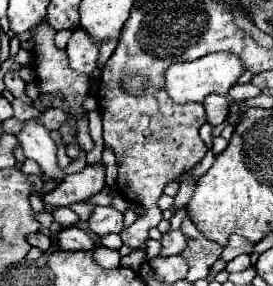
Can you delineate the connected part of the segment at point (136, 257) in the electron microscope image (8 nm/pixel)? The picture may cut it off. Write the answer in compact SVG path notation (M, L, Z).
M133 250L127 258L121 258L121 264L123 264L123 266L129 266L129 268L133 268L133 270L137 270L139 264L143 264L143 262L145 262L145 254L143 254L141 250Z

